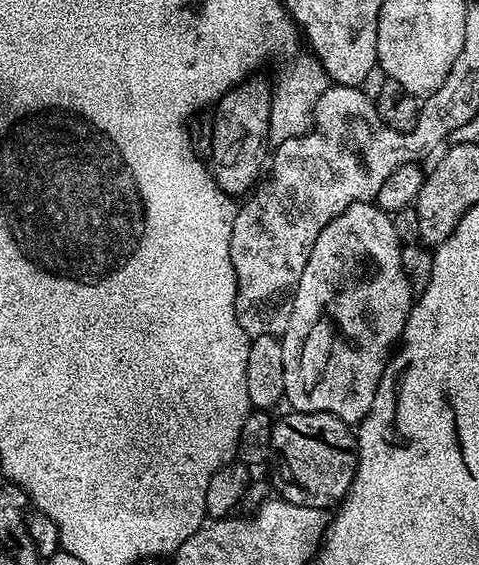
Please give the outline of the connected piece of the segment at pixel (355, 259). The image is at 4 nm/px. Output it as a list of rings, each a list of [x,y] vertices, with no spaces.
[[[361,202],[351,204],[342,214],[338,214],[318,234],[318,242],[314,242],[314,250],[310,250],[310,258],[306,262],[306,270],[302,270],[302,278],[296,287],[296,297],[292,303],[290,322],[286,326],[280,345],[282,346],[282,366],[286,366],[286,386],[284,387],[284,400],[297,412],[329,412],[338,418],[345,420],[349,426],[359,425],[366,413],[372,409],[374,394],[380,385],[380,379],[384,373],[398,341],[404,335],[404,327],[408,321],[408,315],[412,312],[414,303],[414,288],[408,279],[407,272],[402,264],[400,239],[394,230],[394,222],[389,213],[380,209],[375,202]]]

